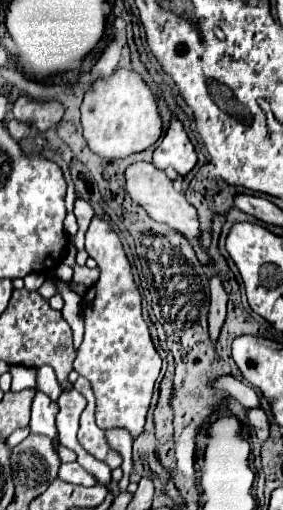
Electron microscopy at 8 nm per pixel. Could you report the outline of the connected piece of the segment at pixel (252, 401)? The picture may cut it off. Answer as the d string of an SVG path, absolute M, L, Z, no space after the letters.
M223 376L223 378L219 378L219 380L213 384L213 388L221 388L225 394L229 394L229 396L235 398L235 400L239 400L245 408L257 408L257 406L259 406L259 396L257 396L257 392L255 392L251 386L235 380L233 376Z

